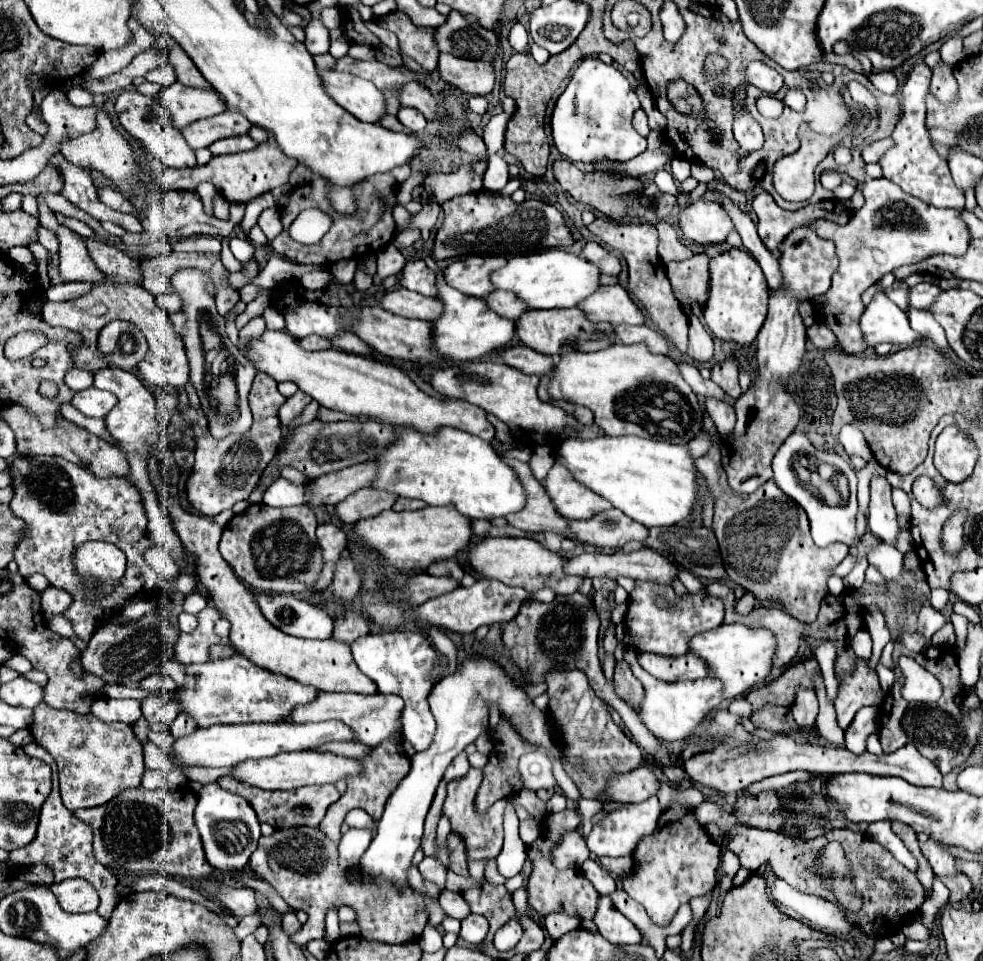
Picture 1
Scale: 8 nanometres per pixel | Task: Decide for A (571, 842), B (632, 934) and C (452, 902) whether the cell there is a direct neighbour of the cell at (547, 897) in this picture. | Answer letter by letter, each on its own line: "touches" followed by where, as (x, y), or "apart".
A: touches (561, 868)
B: touches (597, 907)
C: apart

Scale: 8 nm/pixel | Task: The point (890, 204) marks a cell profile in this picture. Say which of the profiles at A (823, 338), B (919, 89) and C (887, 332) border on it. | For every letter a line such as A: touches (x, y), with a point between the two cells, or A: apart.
A: touches (828, 328)
B: touches (919, 198)
C: touches (861, 330)

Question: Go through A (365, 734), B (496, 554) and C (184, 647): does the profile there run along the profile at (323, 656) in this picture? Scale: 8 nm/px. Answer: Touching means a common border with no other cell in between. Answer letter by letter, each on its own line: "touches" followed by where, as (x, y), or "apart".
A: touches (349, 691)
B: apart
C: touches (215, 608)

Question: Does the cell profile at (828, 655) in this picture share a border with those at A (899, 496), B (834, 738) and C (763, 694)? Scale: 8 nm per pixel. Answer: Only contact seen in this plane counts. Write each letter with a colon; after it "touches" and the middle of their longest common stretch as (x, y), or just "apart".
A: apart
B: touches (825, 685)
C: touches (816, 660)

